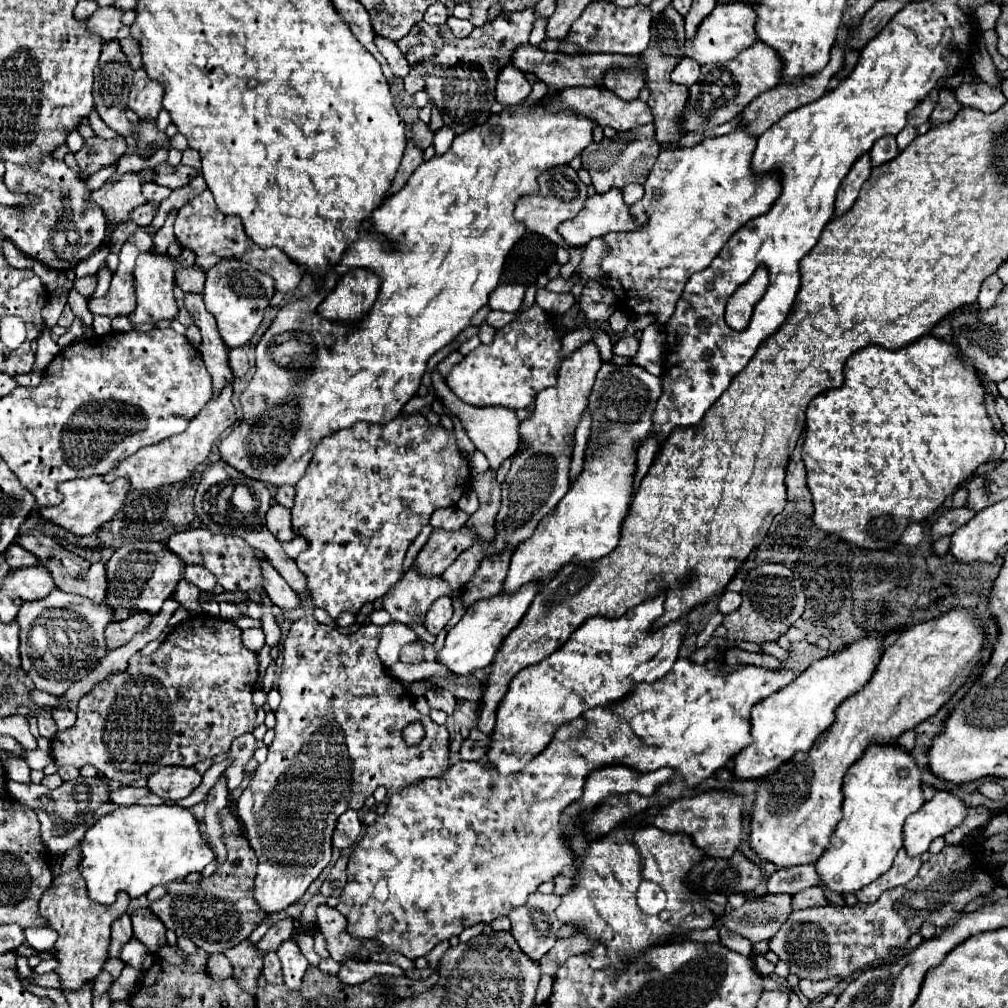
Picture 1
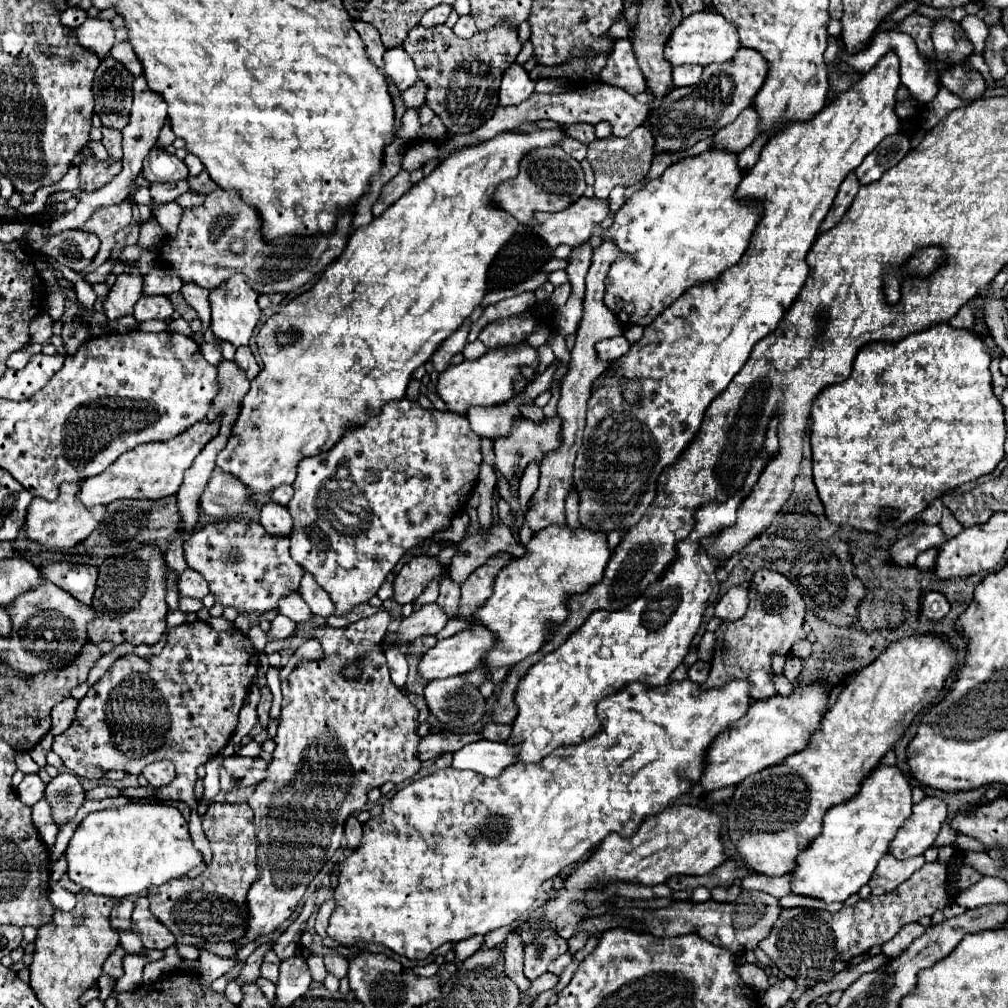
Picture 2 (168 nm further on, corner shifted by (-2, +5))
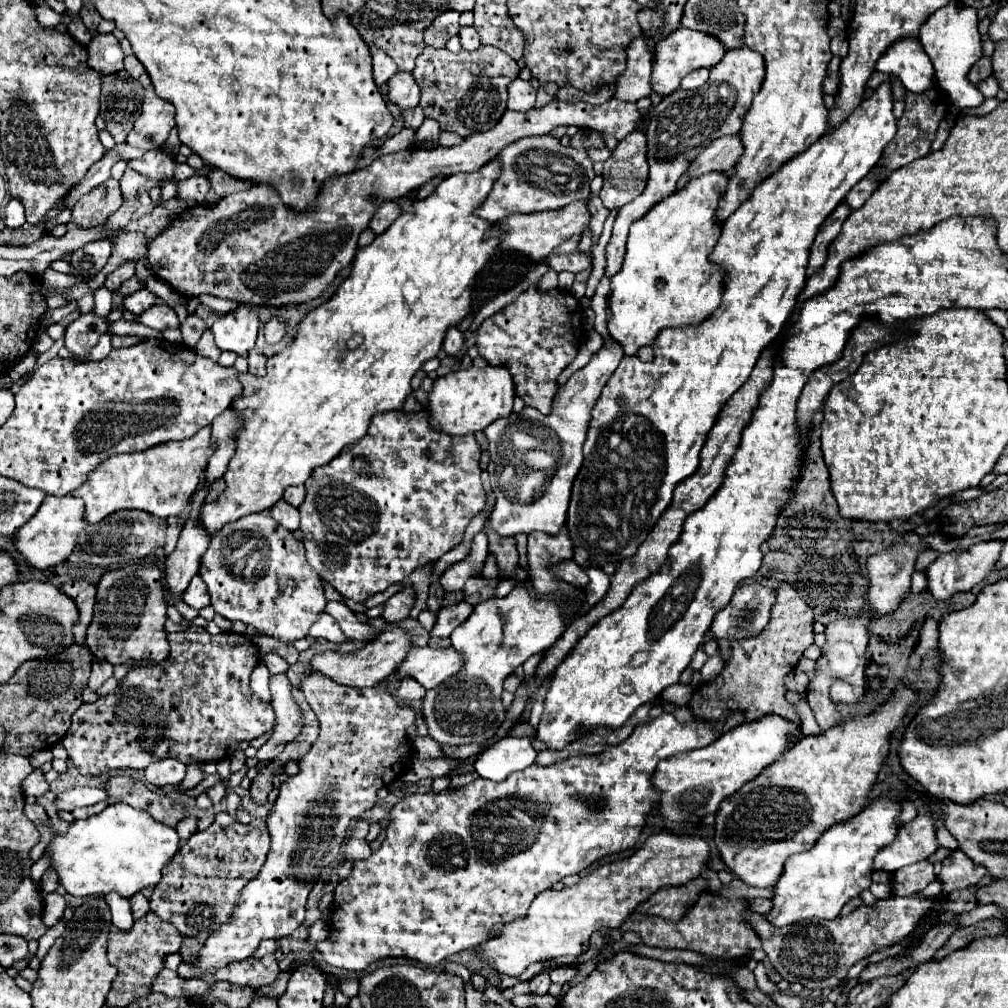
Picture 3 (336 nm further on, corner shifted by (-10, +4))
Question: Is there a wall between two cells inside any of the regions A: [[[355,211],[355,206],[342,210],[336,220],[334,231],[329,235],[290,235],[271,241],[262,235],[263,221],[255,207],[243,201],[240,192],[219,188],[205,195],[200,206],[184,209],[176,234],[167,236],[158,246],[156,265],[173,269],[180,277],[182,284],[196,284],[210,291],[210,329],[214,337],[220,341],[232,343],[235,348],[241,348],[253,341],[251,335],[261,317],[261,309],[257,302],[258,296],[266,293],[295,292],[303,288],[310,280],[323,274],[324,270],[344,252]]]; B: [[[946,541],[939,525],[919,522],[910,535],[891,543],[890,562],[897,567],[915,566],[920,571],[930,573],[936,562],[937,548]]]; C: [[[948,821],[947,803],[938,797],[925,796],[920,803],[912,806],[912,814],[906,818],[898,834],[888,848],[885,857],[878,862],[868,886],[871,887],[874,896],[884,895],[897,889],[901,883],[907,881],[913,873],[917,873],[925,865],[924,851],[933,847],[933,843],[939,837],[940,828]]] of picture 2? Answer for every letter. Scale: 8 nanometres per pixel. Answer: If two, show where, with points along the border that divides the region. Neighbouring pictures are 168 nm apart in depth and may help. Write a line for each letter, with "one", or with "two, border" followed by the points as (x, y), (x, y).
A: two, border (210, 291), (220, 287), (232, 275), (239, 274), (259, 294)
B: two, border (936, 548), (931, 547), (920, 552), (914, 559), (914, 565)
C: two, border (887, 854), (892, 854), (901, 859), (921, 855)

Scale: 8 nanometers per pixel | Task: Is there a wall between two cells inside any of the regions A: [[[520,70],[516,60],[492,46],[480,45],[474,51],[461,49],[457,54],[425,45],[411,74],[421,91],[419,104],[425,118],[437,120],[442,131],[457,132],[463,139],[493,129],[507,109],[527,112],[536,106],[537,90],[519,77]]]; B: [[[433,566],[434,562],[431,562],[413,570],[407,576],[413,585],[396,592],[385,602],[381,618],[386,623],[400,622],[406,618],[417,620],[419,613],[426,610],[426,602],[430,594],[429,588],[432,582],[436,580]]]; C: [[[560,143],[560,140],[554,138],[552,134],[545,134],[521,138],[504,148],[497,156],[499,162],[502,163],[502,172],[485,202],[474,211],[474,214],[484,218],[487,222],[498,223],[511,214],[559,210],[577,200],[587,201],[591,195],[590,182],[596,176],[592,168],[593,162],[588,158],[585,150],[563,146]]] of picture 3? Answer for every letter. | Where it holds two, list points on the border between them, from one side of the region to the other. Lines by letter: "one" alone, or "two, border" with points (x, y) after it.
A: two, border (519, 77), (516, 77), (506, 88), (507, 108)
B: two, border (412, 586), (415, 600), (407, 615), (409, 617)
C: one

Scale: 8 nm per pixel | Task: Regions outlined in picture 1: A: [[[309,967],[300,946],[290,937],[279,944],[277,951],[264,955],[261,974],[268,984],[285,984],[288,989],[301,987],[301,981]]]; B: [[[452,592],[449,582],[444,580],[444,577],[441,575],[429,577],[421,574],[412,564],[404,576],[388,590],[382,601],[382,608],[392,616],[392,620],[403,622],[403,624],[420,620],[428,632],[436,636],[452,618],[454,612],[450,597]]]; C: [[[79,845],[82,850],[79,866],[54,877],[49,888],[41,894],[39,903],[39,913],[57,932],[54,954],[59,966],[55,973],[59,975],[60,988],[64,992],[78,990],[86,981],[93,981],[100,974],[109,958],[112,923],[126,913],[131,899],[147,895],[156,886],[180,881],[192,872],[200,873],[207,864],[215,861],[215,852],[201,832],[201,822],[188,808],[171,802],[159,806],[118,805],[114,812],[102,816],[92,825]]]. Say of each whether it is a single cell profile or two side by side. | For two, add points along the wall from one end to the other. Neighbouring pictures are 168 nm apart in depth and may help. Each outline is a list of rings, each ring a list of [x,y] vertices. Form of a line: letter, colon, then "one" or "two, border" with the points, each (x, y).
A: two, border (276, 951), (281, 967), (284, 983)
B: two, border (449, 597), (440, 596), (427, 609), (424, 623)
C: two, border (79, 866), (87, 894), (95, 901), (109, 904), (121, 891), (130, 899)

